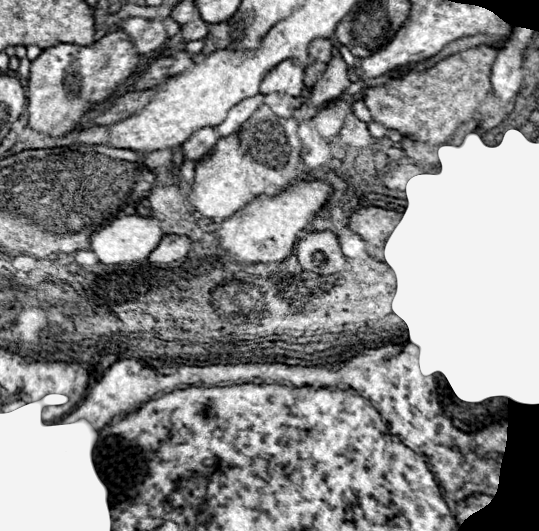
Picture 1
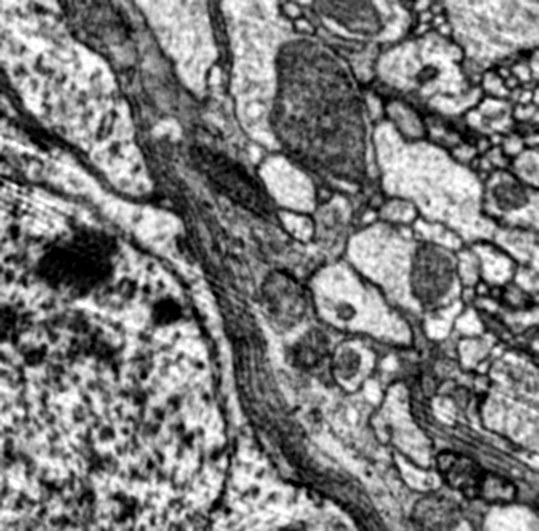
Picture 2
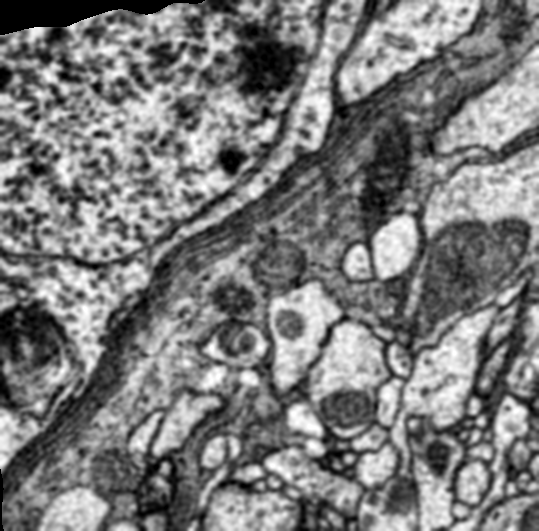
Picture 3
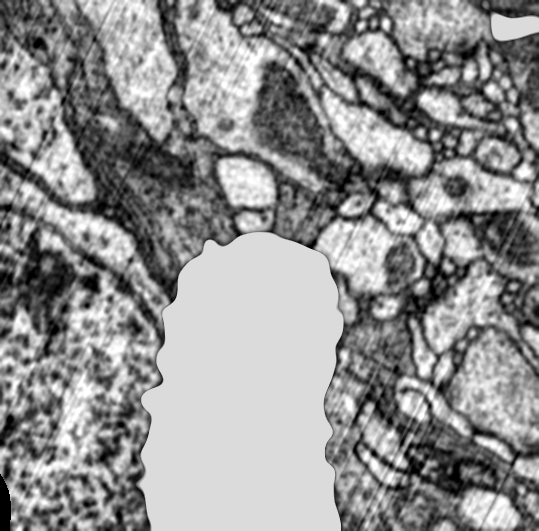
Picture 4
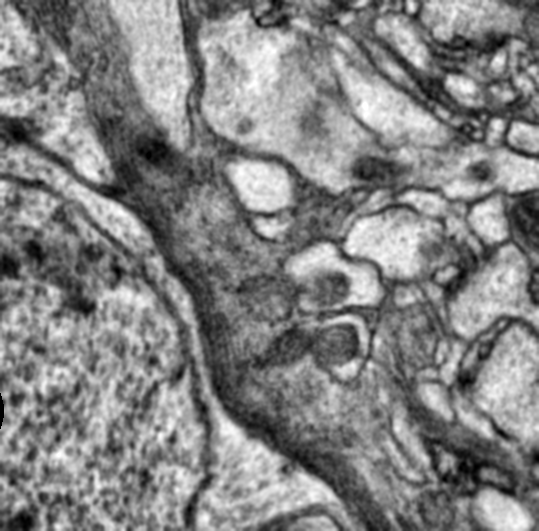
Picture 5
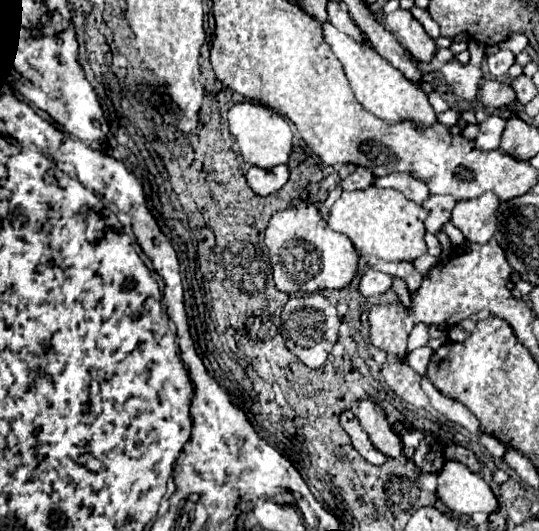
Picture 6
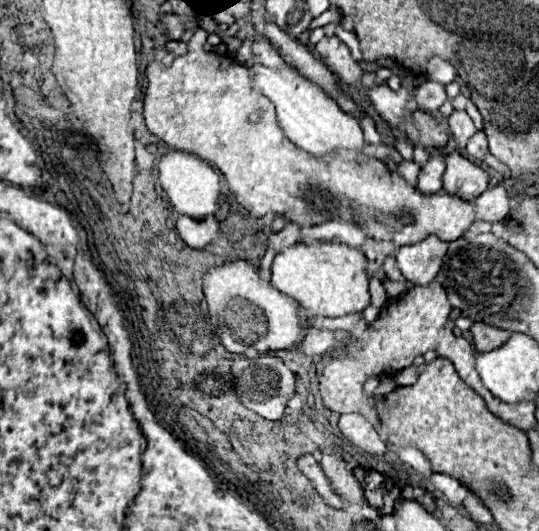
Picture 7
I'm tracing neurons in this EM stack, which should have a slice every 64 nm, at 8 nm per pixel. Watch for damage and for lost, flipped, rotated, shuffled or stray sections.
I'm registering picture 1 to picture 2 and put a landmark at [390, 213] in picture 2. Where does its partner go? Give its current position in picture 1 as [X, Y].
[195, 153]

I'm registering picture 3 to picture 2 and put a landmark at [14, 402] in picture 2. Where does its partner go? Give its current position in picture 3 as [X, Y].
[111, 39]

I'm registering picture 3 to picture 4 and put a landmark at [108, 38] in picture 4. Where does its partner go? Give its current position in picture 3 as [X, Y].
[508, 77]

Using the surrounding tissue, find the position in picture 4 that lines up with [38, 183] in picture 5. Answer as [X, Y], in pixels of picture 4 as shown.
[9, 208]

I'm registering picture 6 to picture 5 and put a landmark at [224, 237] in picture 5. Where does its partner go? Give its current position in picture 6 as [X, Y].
[221, 190]

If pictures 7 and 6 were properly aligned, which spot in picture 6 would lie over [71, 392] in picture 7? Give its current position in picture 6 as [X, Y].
[122, 338]

